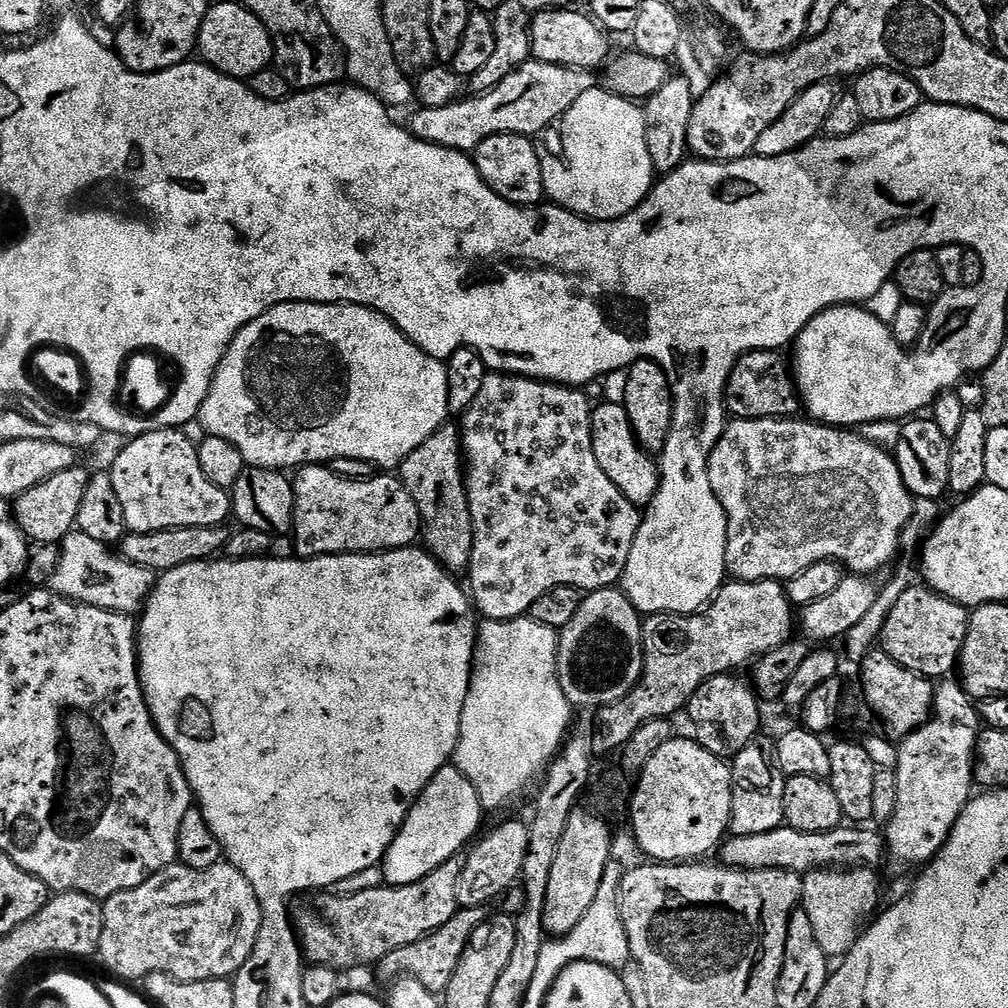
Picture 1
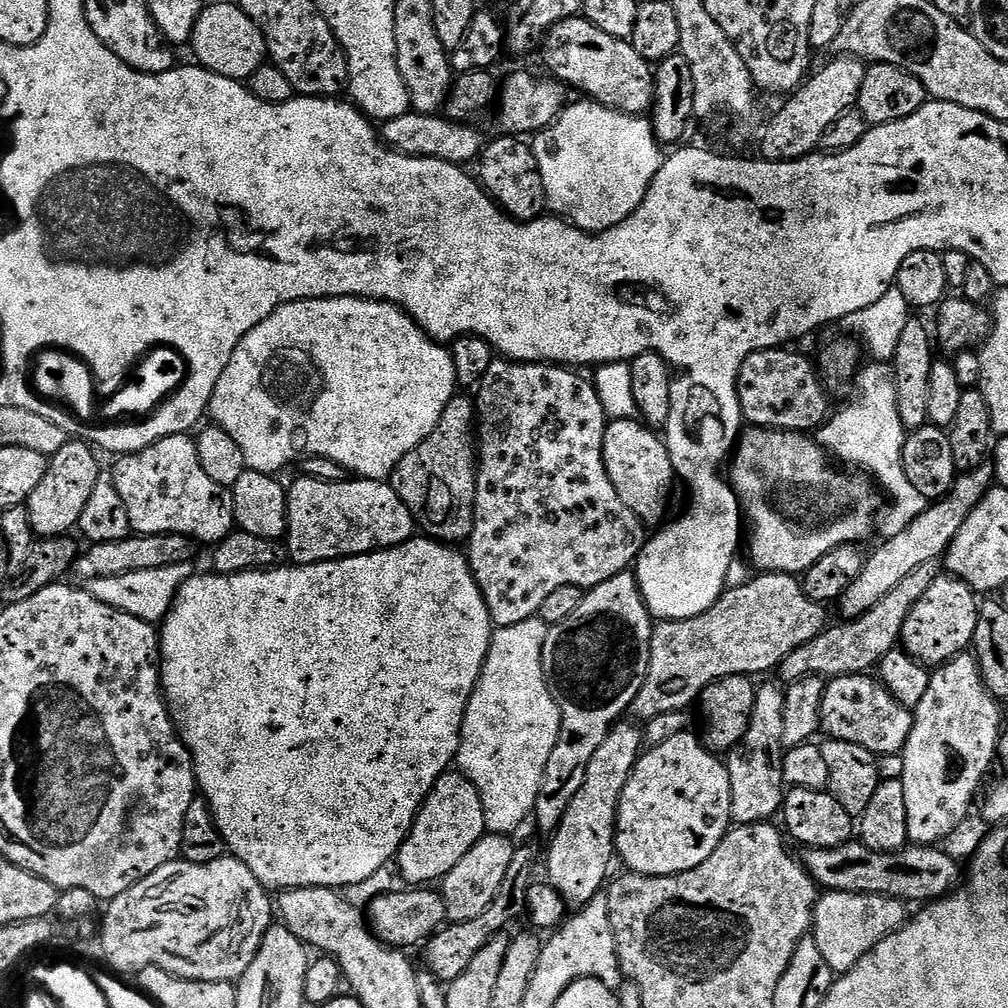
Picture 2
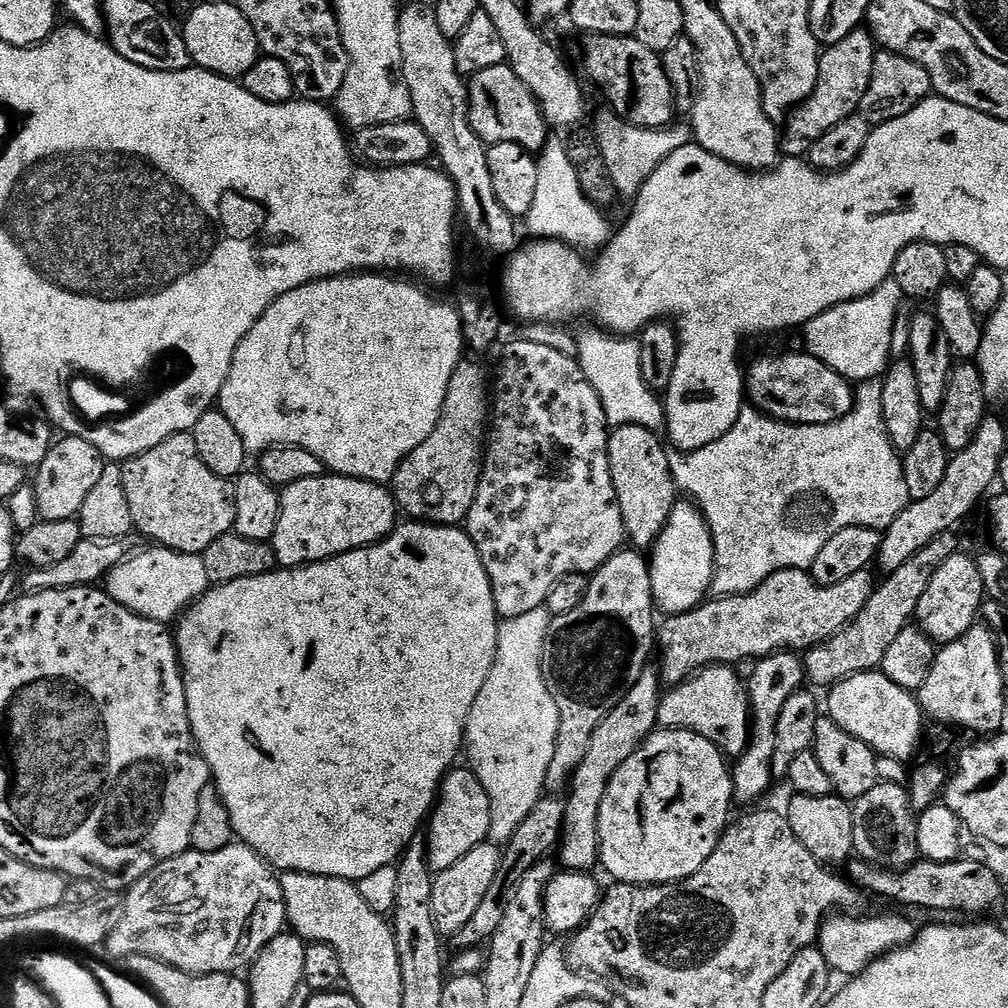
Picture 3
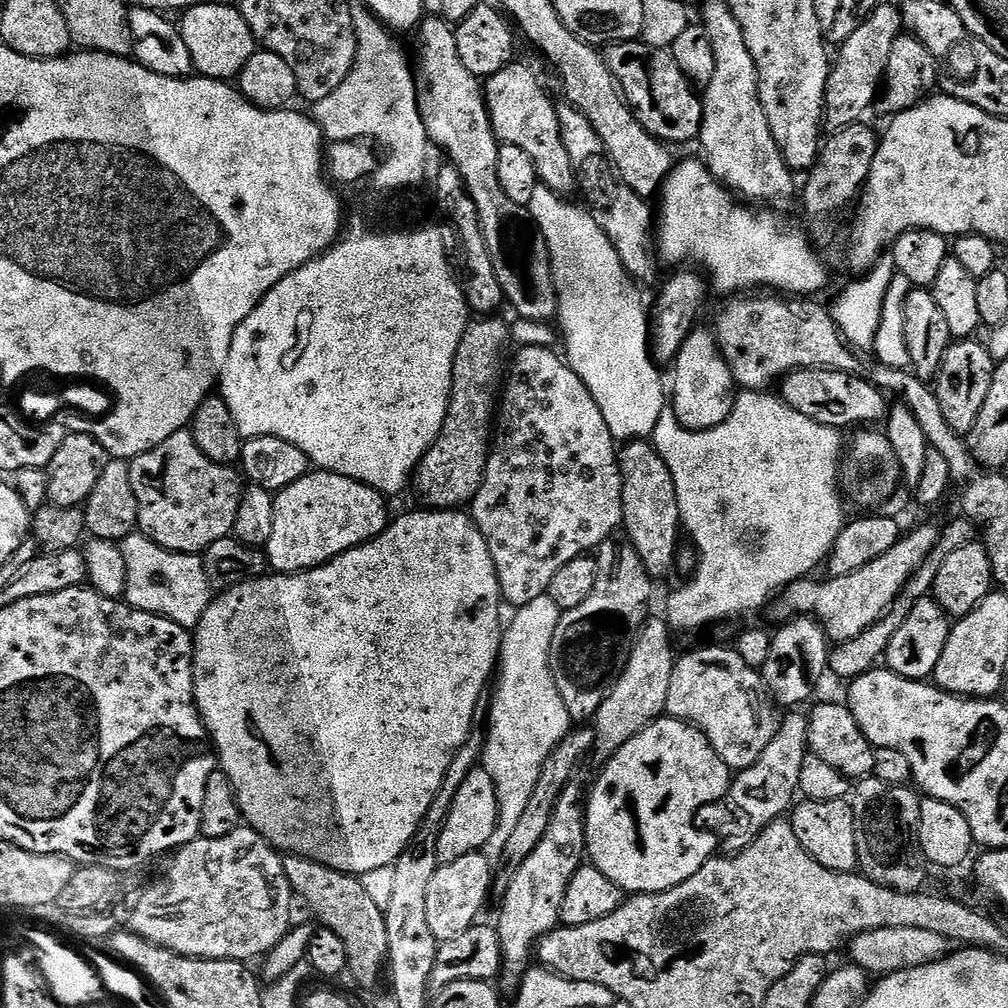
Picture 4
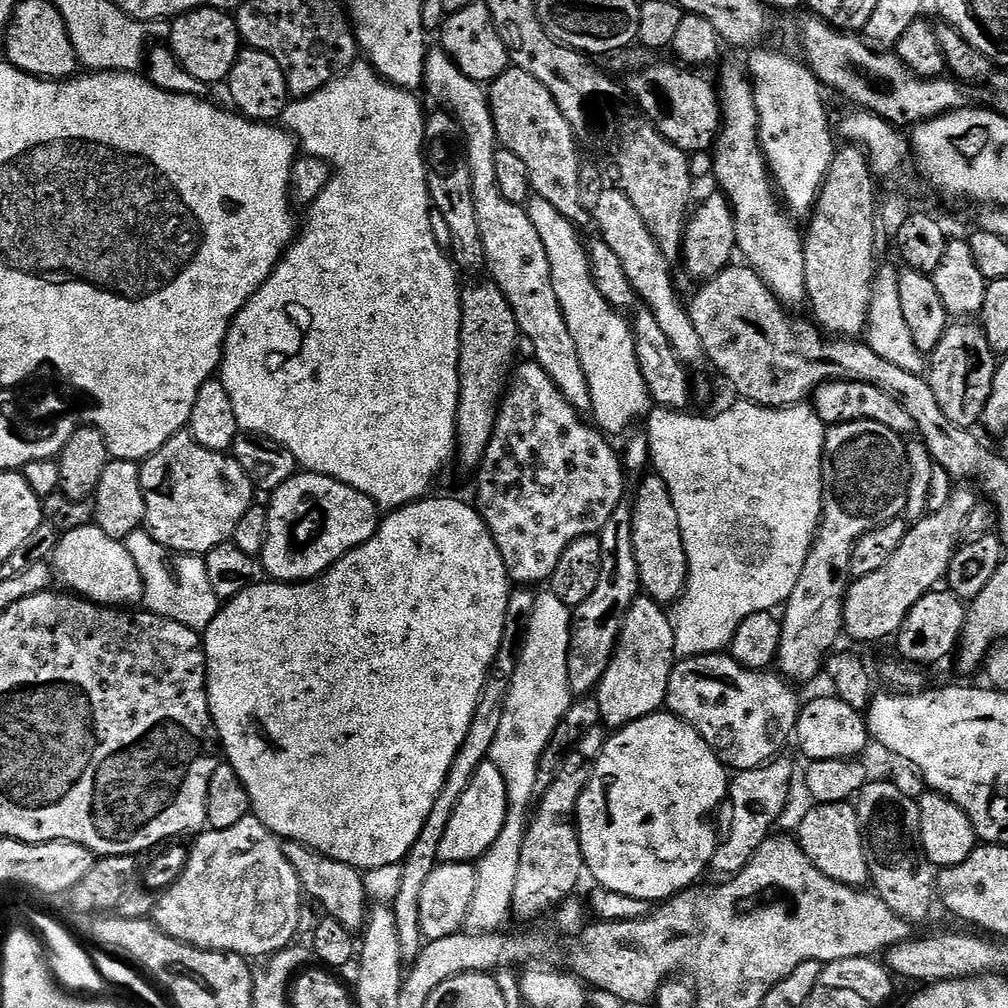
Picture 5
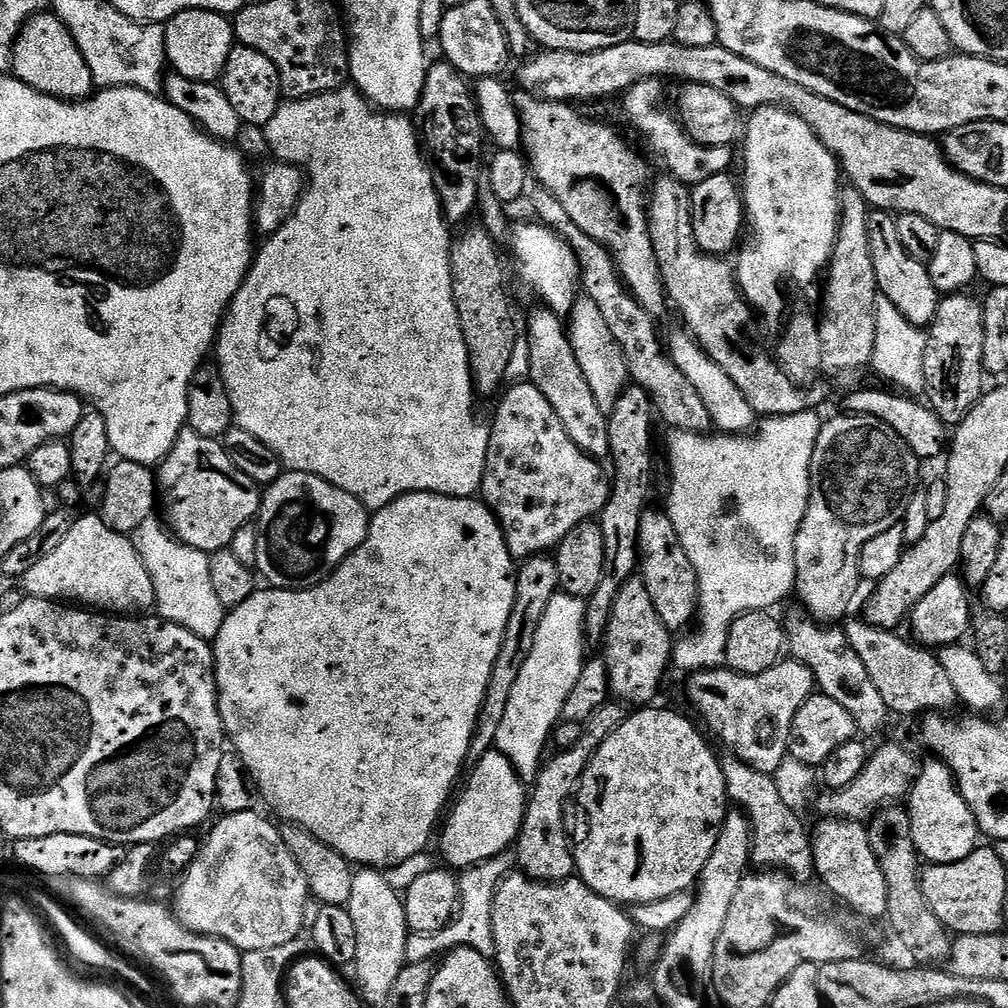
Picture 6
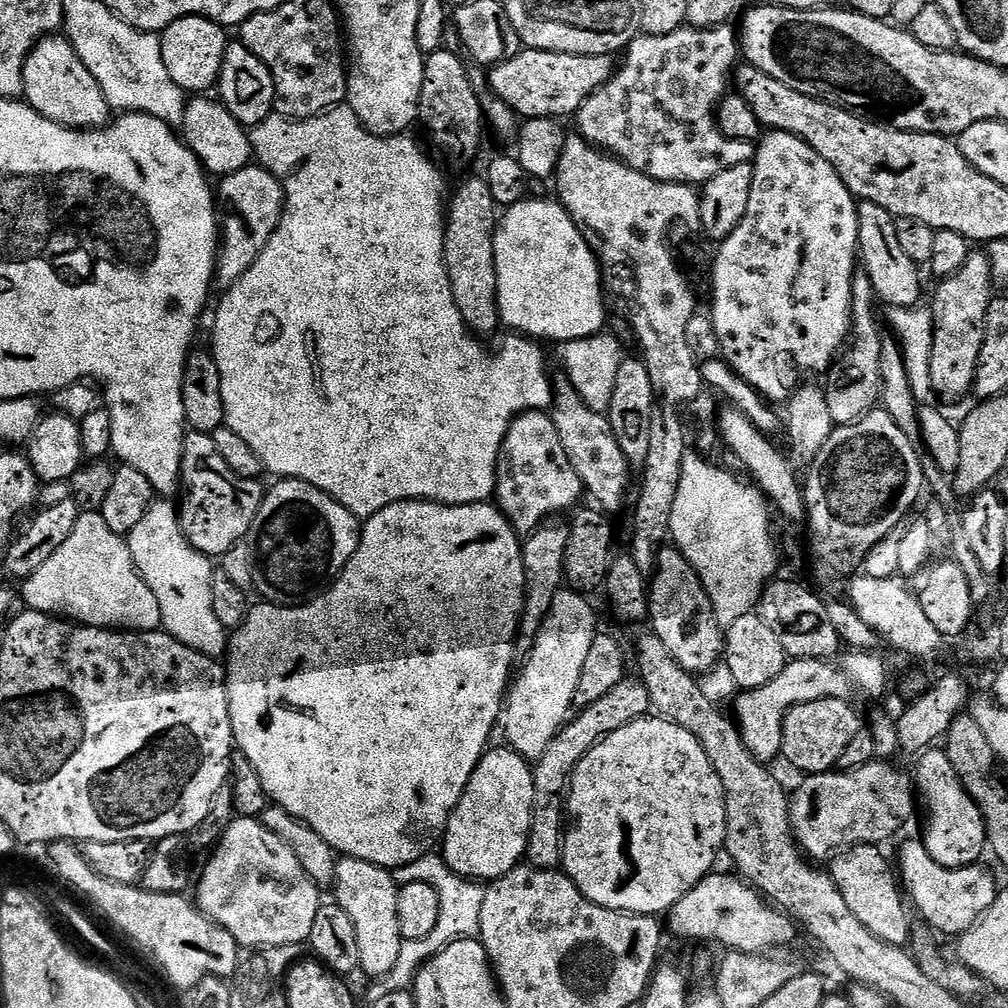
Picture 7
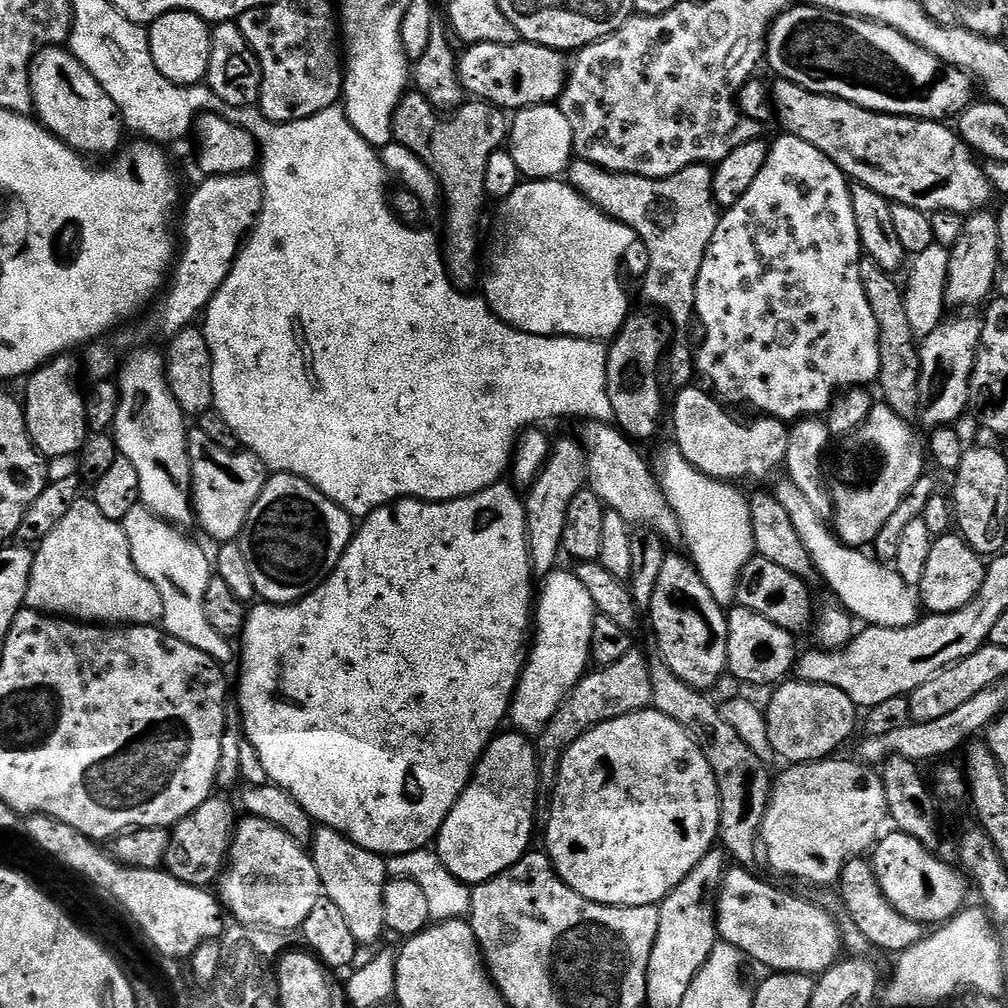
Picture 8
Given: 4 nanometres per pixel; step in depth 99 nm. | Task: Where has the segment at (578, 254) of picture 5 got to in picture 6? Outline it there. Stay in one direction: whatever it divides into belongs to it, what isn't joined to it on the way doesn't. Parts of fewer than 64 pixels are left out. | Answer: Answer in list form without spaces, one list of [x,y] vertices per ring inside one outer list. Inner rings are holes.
[[[581,295],[572,305],[570,323],[566,331],[572,338],[574,354],[578,358],[578,366],[582,366],[582,374],[586,374],[586,382],[590,382],[590,390],[594,390],[594,398],[598,398],[598,406],[605,414],[611,412],[614,402],[618,402],[624,389],[629,387],[630,379],[626,358],[610,332],[601,311],[595,306],[590,297]]]

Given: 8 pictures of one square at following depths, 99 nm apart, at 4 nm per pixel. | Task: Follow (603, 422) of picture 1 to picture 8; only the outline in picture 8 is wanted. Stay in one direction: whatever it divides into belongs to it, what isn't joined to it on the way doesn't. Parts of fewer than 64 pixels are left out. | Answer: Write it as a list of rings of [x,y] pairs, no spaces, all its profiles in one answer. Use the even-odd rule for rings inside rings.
[[[668,554],[661,576],[654,588],[652,605],[652,628],[656,631],[656,644],[660,647],[659,655],[665,664],[682,682],[691,688],[711,690],[717,681],[728,672],[728,617],[725,609],[714,598],[709,581],[696,572],[691,559]]]

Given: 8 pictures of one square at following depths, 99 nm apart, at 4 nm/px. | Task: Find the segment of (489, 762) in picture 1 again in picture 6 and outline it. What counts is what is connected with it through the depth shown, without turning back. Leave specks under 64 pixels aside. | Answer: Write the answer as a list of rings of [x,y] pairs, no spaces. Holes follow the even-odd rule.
[[[561,591],[553,594],[542,620],[538,622],[534,647],[518,674],[518,682],[514,682],[514,691],[506,706],[506,718],[502,718],[502,727],[498,730],[495,751],[510,758],[512,765],[520,773],[521,780],[525,782],[535,781],[536,773],[540,771],[545,759],[544,747],[548,744],[548,735],[556,723],[561,723],[567,698],[582,673],[586,661],[585,607],[585,601],[581,597]],[[511,851],[487,860],[485,864],[476,864],[472,868],[463,869],[459,877],[460,906],[452,923],[447,928],[434,934],[412,934],[406,942],[405,958],[407,963],[426,963],[435,961],[452,951],[453,948],[473,948],[489,958],[495,957],[496,947],[492,941],[492,919],[494,918],[494,902],[496,891],[504,877],[514,868],[514,856]]]

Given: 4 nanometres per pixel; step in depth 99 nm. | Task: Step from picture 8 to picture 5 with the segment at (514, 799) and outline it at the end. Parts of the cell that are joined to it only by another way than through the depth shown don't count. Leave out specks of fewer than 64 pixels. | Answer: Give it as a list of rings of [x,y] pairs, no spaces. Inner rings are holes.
[[[491,762],[478,766],[472,775],[470,786],[462,794],[458,806],[454,806],[454,814],[450,814],[450,826],[446,826],[446,834],[442,834],[442,842],[438,842],[438,858],[441,864],[470,864],[480,859],[494,846],[498,834],[502,834],[502,826],[508,813],[508,795],[506,782],[502,778],[502,770]]]

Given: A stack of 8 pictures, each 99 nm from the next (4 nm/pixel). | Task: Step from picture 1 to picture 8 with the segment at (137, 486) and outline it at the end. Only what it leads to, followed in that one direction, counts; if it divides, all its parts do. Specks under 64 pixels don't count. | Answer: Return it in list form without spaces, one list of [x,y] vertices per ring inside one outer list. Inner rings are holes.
[[[247,450],[237,451],[229,460],[232,461],[228,468],[199,459],[192,466],[192,495],[198,524],[200,520],[205,534],[213,536],[216,542],[236,542],[245,535],[250,510],[254,510],[254,502],[258,502],[270,475],[264,463]]]

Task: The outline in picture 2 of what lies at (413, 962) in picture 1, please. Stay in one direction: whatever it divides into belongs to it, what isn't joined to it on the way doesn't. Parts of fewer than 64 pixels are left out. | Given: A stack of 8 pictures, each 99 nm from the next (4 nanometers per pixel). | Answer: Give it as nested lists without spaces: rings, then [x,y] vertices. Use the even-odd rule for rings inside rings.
[[[521,843],[514,854],[514,862],[510,862],[510,870],[506,870],[506,878],[502,878],[502,886],[498,886],[498,894],[494,894],[492,905],[486,910],[482,910],[482,914],[478,914],[478,918],[470,918],[470,922],[449,923],[447,926],[441,927],[427,941],[428,949],[424,952],[425,958],[428,959],[427,971],[433,972],[442,982],[451,982],[454,978],[458,978],[458,974],[462,974],[462,970],[466,970],[466,966],[470,966],[474,954],[478,954],[478,950],[482,950],[482,946],[486,946],[486,942],[490,942],[490,938],[501,935],[505,931],[504,927],[511,920],[518,919],[522,914],[525,915],[528,894],[534,884],[532,863],[535,860],[535,846]]]

